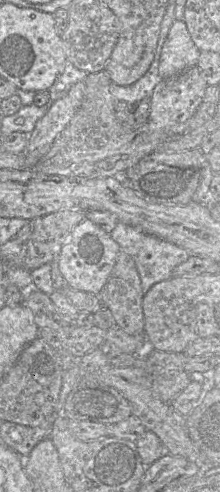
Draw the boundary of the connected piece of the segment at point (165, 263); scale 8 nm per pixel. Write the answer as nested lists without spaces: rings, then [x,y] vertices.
[[[122,222],[117,223],[110,236],[119,245],[120,249],[134,260],[144,293],[154,284],[172,278],[174,269],[190,257],[190,253],[184,248]]]

